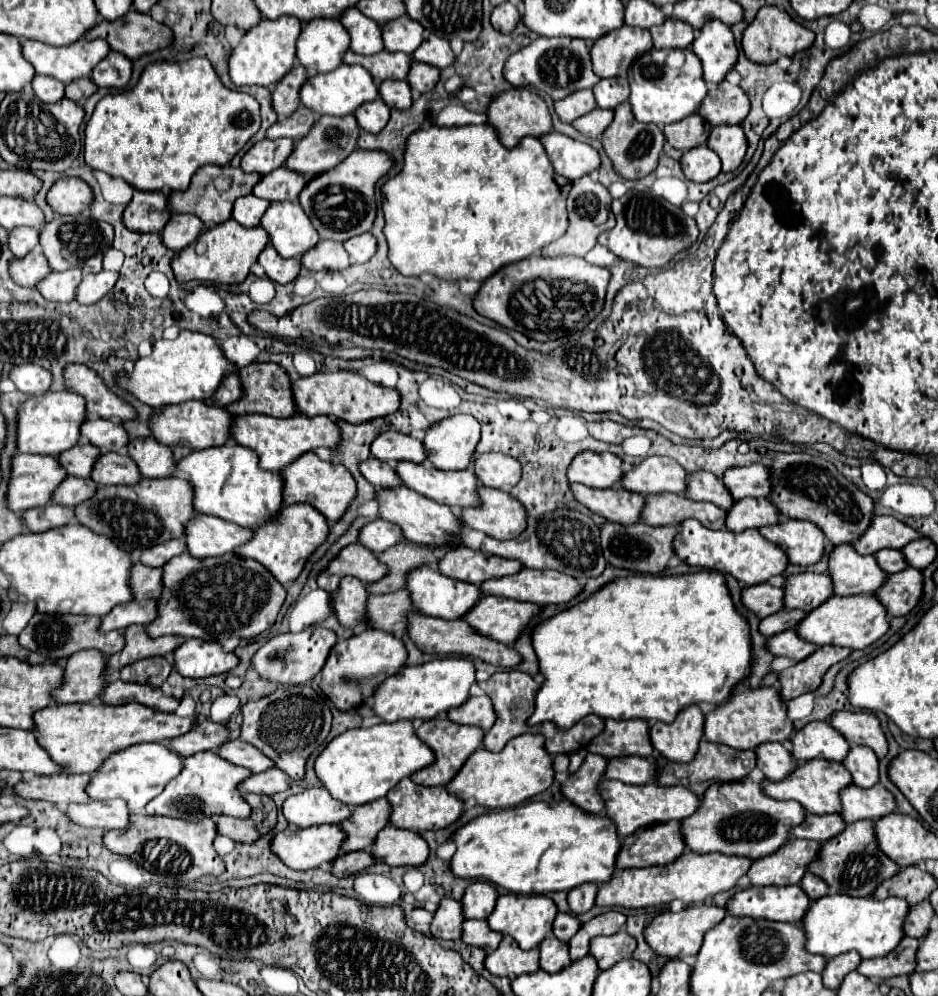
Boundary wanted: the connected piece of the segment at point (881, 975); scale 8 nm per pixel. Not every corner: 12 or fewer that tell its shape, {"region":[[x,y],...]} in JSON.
{"region":[[904,938],[894,954],[862,960],[858,972],[888,980],[916,972],[918,940]]}

